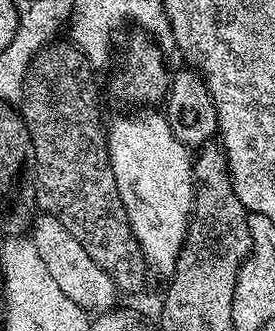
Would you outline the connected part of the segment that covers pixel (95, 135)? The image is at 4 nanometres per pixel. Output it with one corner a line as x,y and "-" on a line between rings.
60,41
49,42
36,53
28,66
18,103
34,144
36,205
43,213
54,216
86,248
86,256
105,270
121,291
136,294
150,271
128,223
108,159
106,134
102,126
100,130
94,67
73,42

